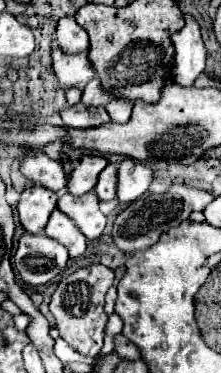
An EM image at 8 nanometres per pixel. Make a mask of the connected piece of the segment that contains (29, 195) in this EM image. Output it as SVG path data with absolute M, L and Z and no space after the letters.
M30 186L22 192L20 202L16 206L18 218L26 232L30 234L42 234L52 210L56 208L56 194L52 190L46 190L44 186Z

